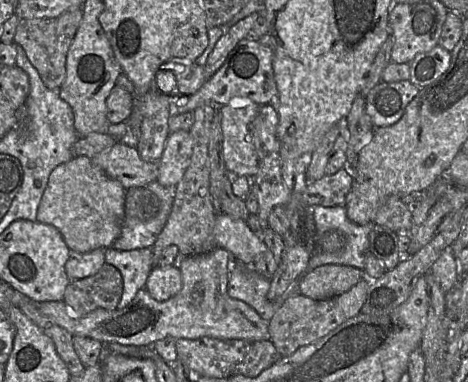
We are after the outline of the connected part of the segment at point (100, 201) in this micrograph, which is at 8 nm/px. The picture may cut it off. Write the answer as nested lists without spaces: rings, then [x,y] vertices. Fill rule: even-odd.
[[[74,157],[51,172],[36,220],[56,227],[71,251],[87,253],[97,248],[109,248],[122,232],[126,191],[119,181],[95,166],[91,158]]]

